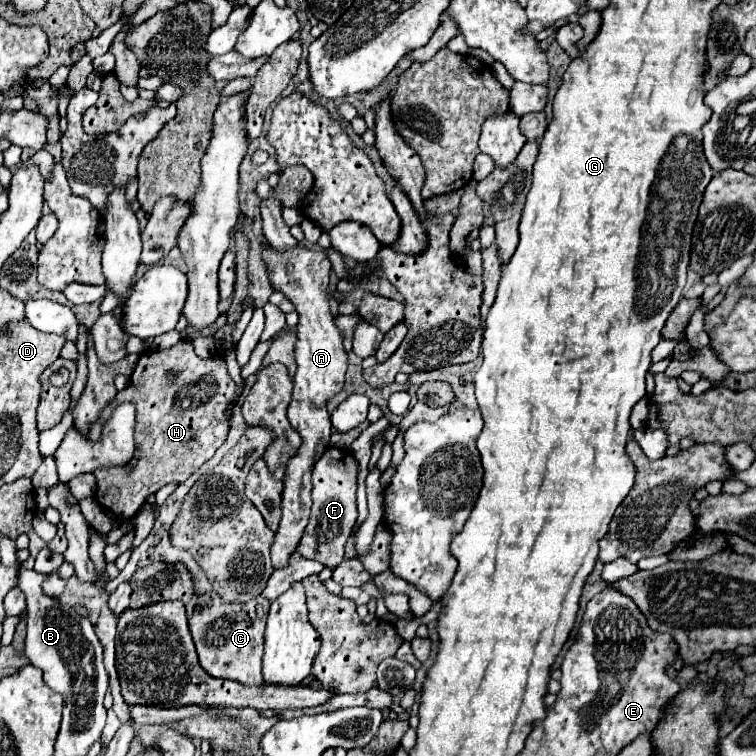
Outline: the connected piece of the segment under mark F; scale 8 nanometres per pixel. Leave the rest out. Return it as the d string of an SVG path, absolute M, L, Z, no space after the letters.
M330 446L312 470L312 512L310 522L298 544L298 554L310 560L318 560L328 568L336 568L342 562L346 540L356 522L356 488L358 488L358 460L350 450Z

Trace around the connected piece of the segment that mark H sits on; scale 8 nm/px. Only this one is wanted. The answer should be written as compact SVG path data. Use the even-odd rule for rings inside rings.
M180 340L176 346L166 348L166 350L148 350L140 356L134 372L132 372L132 382L128 388L116 394L112 404L102 412L100 418L92 424L88 438L97 441L102 436L102 428L110 419L114 408L124 402L132 402L136 408L136 426L134 426L134 446L138 452L138 462L136 466L108 466L102 470L94 470L96 476L96 500L104 506L110 508L118 518L132 518L140 506L148 500L150 494L158 492L162 486L176 482L182 484L186 482L206 460L214 456L214 452L222 446L228 434L228 420L224 418L224 410L230 404L230 400L236 396L238 386L234 380L228 376L226 362L220 356L202 360L194 354L194 346L188 340ZM166 372L182 372L178 374L176 382L166 380Z

